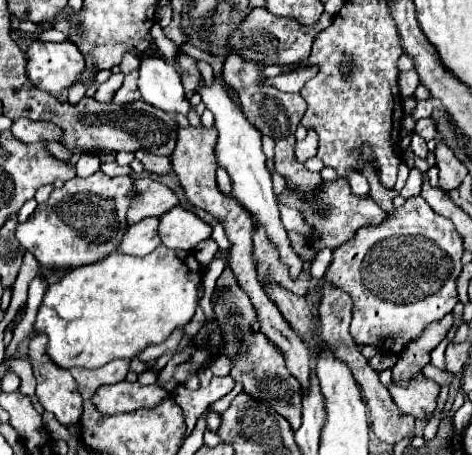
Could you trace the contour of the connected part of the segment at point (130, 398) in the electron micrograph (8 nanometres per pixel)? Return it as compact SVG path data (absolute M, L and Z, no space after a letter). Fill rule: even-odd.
M117 382L111 386L101 386L93 396L93 404L103 414L121 414L139 408L153 408L167 398L169 398L169 390L155 384L141 386L137 382L135 384Z

